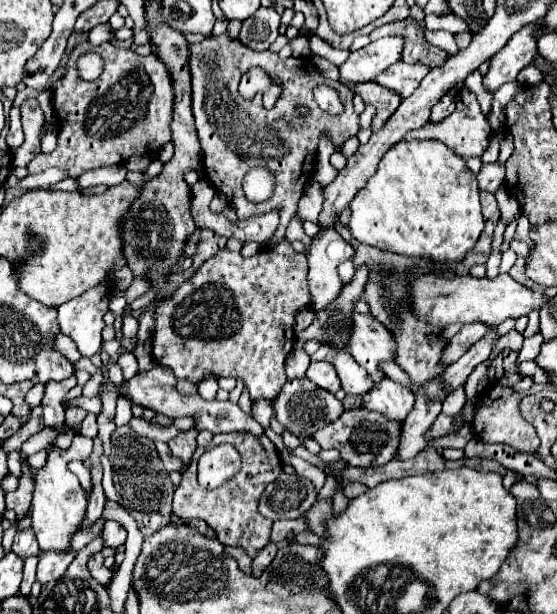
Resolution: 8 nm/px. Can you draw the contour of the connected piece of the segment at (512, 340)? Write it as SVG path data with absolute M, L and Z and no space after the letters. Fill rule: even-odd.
M515 329L511 330L509 333L510 334L506 334L500 338L501 342L498 342L496 348L489 356L488 358L489 360L493 360L505 348L510 347L510 349L516 352L519 352L521 350L523 340L524 340L523 335L515 331Z

